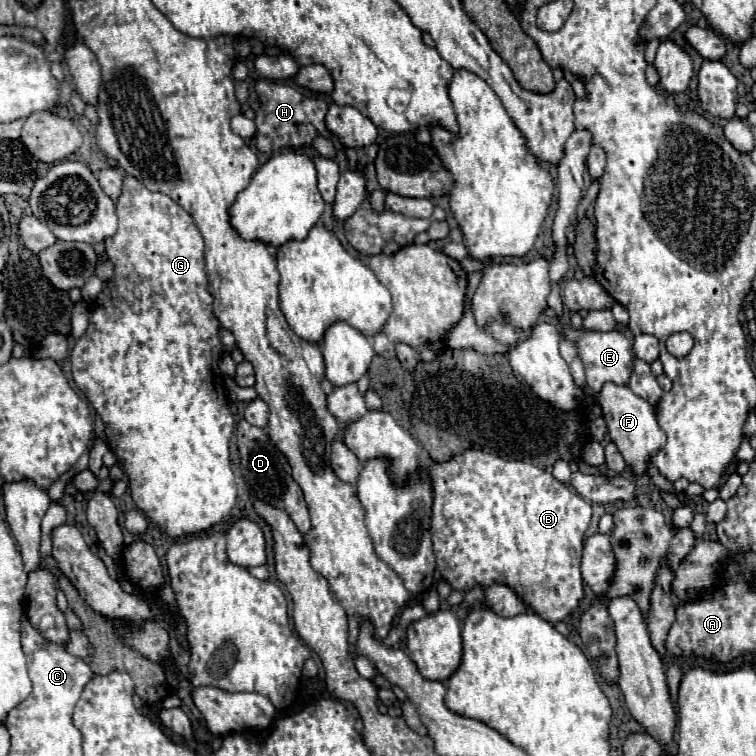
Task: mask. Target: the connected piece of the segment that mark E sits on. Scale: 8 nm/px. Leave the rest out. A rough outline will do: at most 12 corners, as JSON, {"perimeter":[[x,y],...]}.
{"perimeter":[[566,324],[586,382],[628,384],[634,350],[622,332]]}

